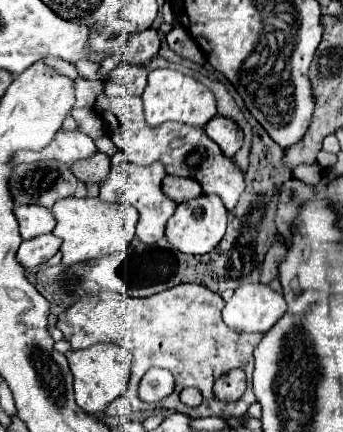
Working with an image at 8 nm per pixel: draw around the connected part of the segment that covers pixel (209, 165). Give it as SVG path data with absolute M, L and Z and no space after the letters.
M75 79L75 107L95 109L107 123L113 143L127 155L127 161L137 165L149 165L153 161L161 161L169 175L191 177L197 179L203 187L203 193L215 193L223 199L223 205L231 211L239 201L239 195L245 189L245 179L241 169L219 151L219 145L213 143L205 135L201 127L181 125L181 123L163 123L159 127L151 127L143 117L143 101L141 97L107 97L101 81Z

